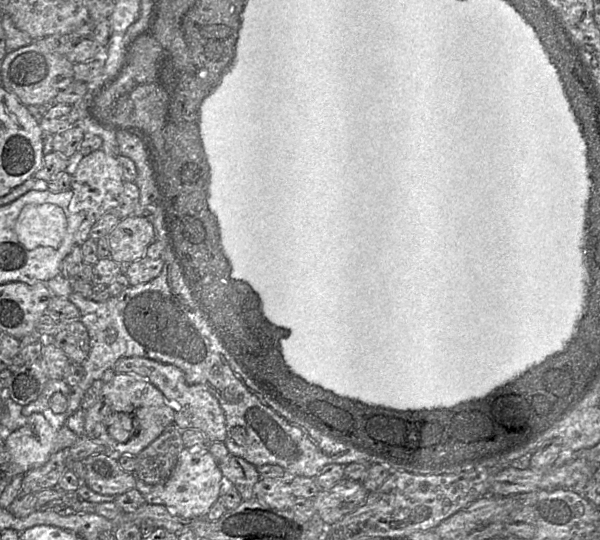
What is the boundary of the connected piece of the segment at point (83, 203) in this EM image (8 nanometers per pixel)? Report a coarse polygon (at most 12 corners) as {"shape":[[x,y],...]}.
{"shape":[[85,156],[71,176],[69,208],[97,222],[120,204],[117,157]]}

